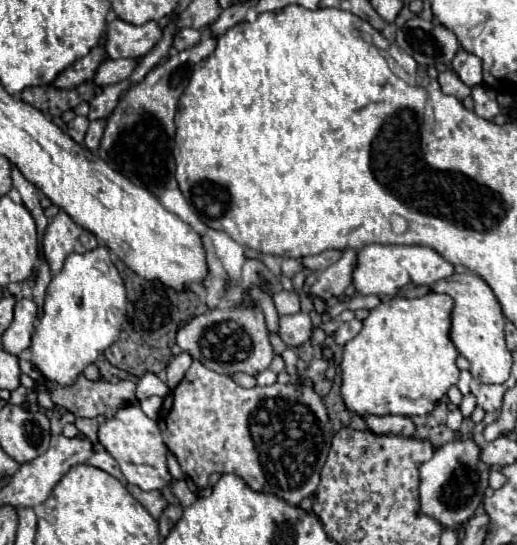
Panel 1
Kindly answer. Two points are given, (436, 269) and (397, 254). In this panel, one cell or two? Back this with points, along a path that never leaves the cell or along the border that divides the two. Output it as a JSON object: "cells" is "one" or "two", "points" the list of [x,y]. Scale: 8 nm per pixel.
{"cells":"one","points":[[429,258]]}

